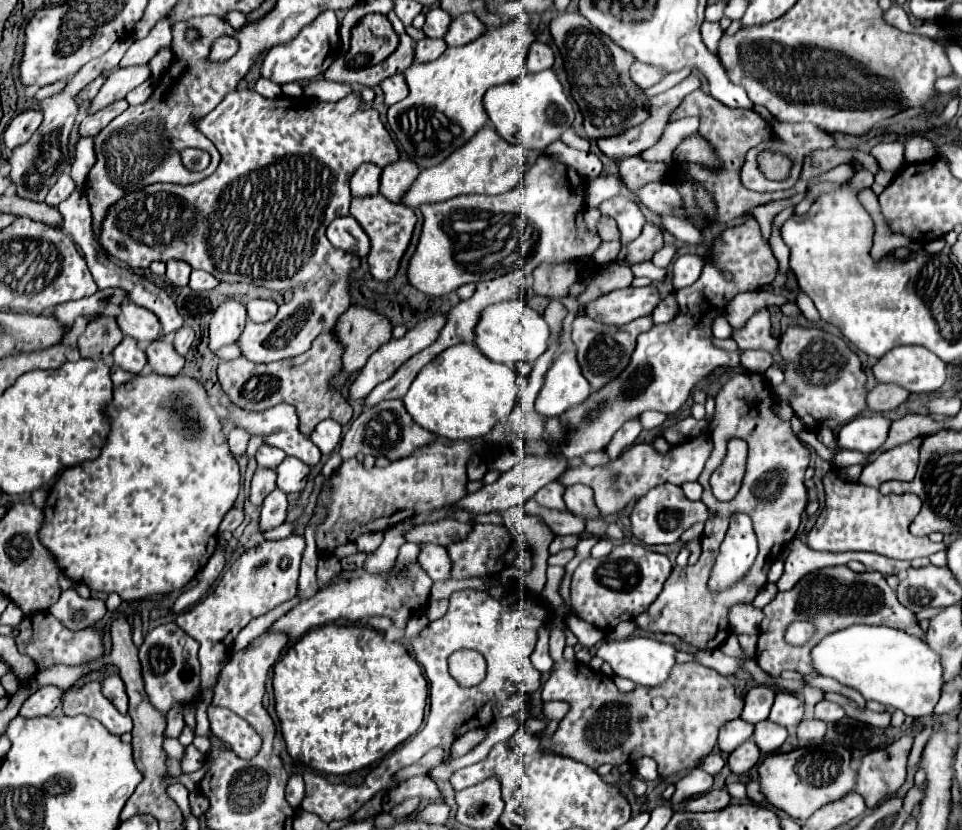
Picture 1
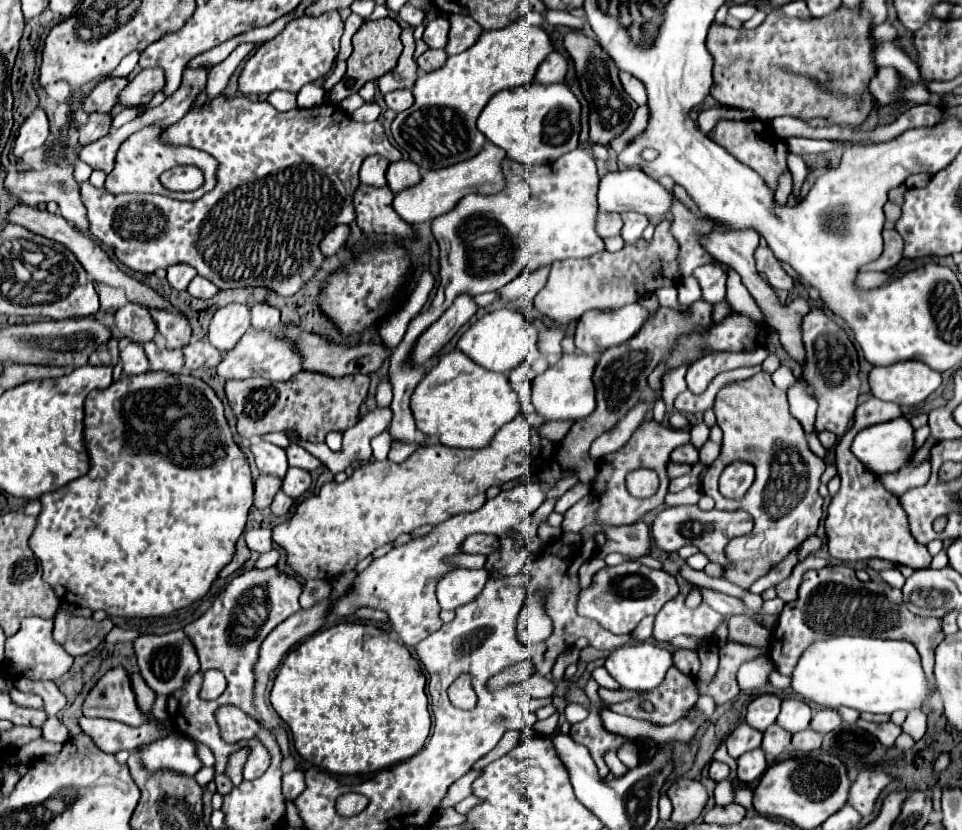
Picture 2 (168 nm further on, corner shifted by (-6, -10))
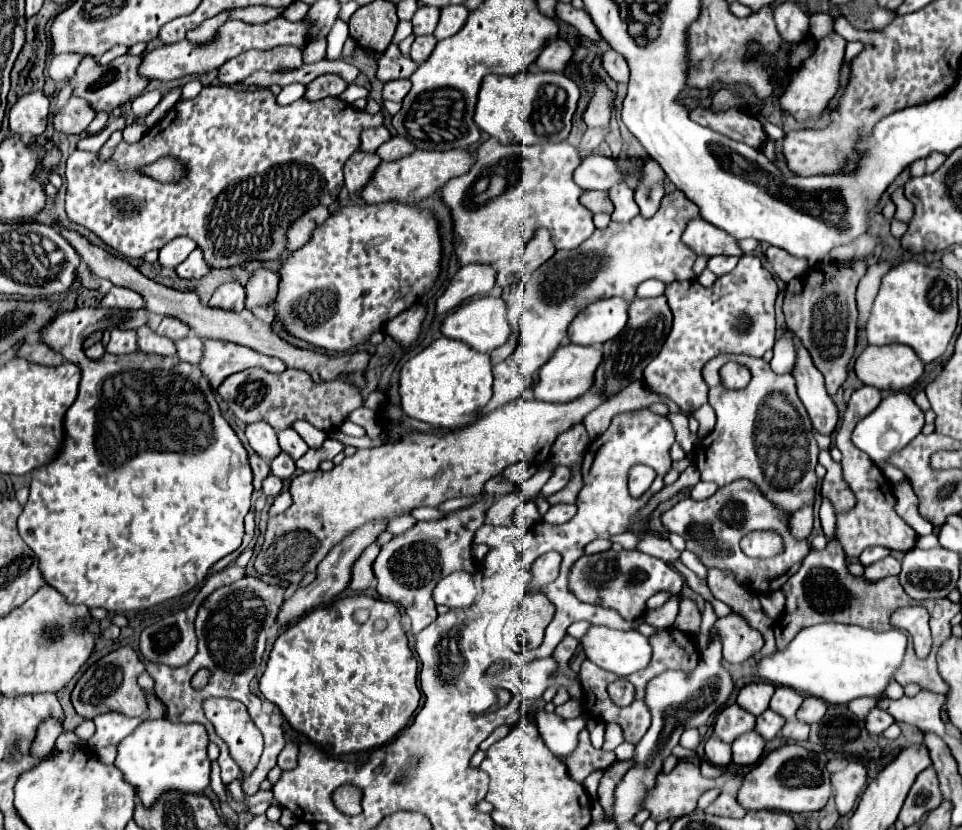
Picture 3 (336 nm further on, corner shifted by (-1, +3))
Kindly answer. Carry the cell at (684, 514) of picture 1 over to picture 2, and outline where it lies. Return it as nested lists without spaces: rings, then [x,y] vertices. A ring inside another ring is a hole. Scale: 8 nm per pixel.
[[[677,505],[677,507],[667,507],[663,509],[655,521],[653,521],[653,543],[663,549],[663,551],[679,551],[683,545],[695,543],[701,553],[709,557],[709,561],[725,565],[727,559],[723,555],[723,547],[727,545],[729,539],[737,535],[747,535],[753,527],[751,515],[745,511],[699,511],[697,505]]]

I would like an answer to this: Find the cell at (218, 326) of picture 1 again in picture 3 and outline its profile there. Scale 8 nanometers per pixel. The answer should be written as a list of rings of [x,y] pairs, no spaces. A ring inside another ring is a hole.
[[[226,282],[216,288],[208,304],[214,308],[226,308],[226,310],[240,312],[244,310],[244,298],[246,298],[244,286],[240,282]]]

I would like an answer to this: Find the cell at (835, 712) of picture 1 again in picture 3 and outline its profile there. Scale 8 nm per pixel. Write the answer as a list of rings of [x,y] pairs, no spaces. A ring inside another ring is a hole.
[[[806,696],[802,702],[802,708],[796,712],[796,718],[806,724],[814,724],[826,714],[826,710],[828,710],[828,706],[824,700],[818,700],[814,696]]]

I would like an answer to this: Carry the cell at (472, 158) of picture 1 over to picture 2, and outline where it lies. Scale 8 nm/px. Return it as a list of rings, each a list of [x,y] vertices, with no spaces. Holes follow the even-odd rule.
[[[485,143],[485,147],[475,157],[471,157],[463,163],[451,165],[445,169],[437,169],[437,171],[427,171],[419,185],[395,195],[393,207],[403,221],[425,223],[443,213],[449,213],[459,203],[459,199],[463,199],[465,195],[471,195],[471,193],[495,195],[505,189],[505,177],[501,171],[503,159],[505,159],[505,153],[499,147],[495,147],[493,143]]]

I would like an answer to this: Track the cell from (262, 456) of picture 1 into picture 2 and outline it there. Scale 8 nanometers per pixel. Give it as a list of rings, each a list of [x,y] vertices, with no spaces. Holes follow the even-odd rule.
[[[257,441],[257,443],[251,445],[251,453],[253,453],[255,465],[259,467],[261,473],[285,477],[289,465],[287,465],[285,451],[281,447],[267,443],[267,441]]]

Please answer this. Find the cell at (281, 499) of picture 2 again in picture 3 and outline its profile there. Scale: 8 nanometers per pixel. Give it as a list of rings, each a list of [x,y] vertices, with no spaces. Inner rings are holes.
[[[270,474],[270,476],[264,480],[264,484],[262,484],[262,492],[264,492],[266,496],[278,496],[280,490],[282,490],[282,480],[276,478],[276,476],[272,476],[272,474]]]

